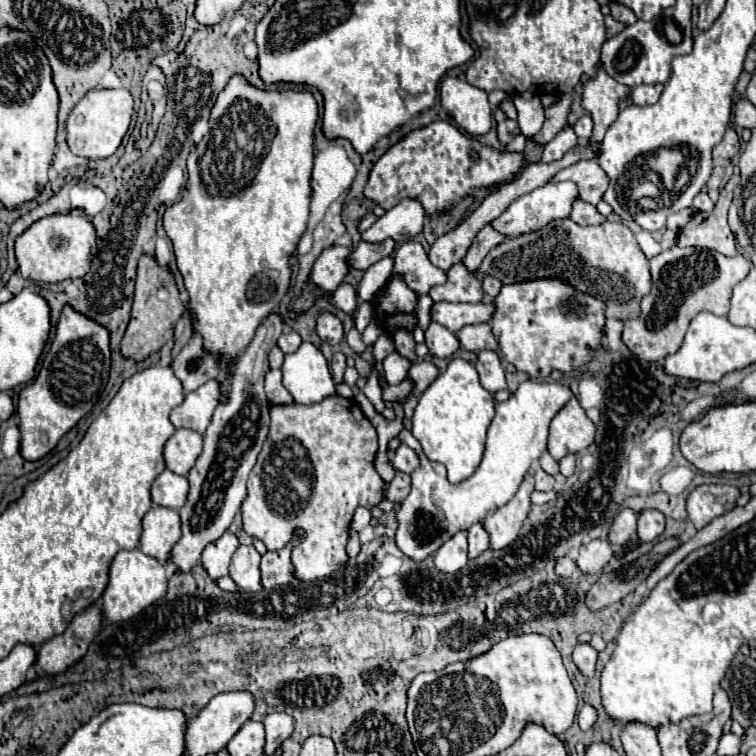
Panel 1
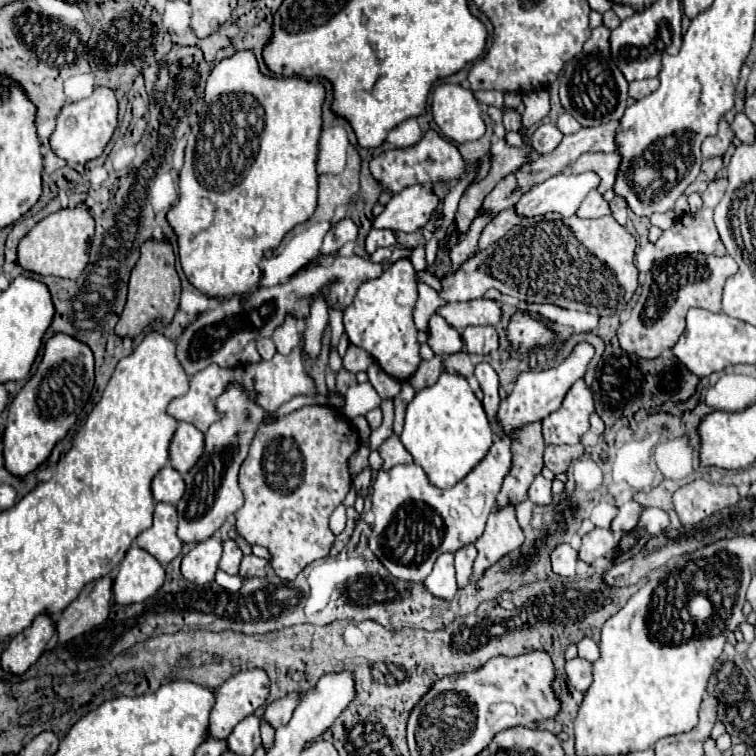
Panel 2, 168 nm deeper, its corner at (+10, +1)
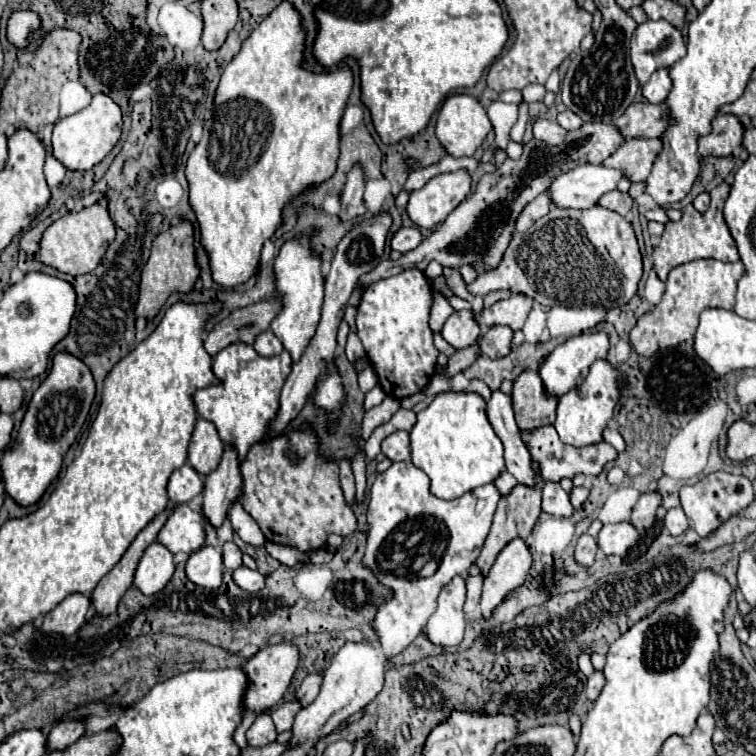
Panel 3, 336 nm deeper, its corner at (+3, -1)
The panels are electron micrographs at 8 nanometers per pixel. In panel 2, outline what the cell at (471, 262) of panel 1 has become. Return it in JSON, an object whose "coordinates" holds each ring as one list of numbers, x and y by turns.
{"coordinates":[[504,209,500,211,482,231,480,241,478,241,478,249,486,249,490,243,498,241,502,235,506,235,516,223,518,223,518,215,514,213,514,209]]}

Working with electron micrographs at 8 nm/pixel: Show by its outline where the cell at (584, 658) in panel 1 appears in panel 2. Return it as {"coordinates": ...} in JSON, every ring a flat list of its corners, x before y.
{"coordinates":[[576,657,576,659,566,661,564,667,566,667,566,675,568,675,570,683,576,689,586,691,590,687,590,683,592,683,592,663,590,661]]}

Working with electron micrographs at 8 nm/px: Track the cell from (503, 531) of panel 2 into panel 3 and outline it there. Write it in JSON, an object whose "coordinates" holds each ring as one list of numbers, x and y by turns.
{"coordinates":[[513,539,497,557,487,579,483,581,481,595,481,615,491,619,495,607,507,599,507,595,519,589,525,583,525,577,531,569,531,553,525,541]]}

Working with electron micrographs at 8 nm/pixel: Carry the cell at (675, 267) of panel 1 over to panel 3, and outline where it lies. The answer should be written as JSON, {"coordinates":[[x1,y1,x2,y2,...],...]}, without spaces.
{"coordinates":[[699,259,699,261,689,261,685,265,675,267,667,277,665,295,661,303,653,307,649,313,645,313,637,321,637,327,631,331,633,349,643,357,651,357,659,349,675,347,683,341,691,341,695,337,695,331,699,325,699,313,703,309,707,307,733,309,737,281,743,275,743,271,745,267,741,261,723,263,717,259]]}

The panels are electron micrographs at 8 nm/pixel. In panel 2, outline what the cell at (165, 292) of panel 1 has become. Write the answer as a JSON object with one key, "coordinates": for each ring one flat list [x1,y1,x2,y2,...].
{"coordinates":[[146,241,140,247,140,259,136,261,128,281,128,299,116,325,118,337,134,339,148,327,148,323,152,325,154,321,172,321,180,301,180,279,174,261,174,251,166,241]]}

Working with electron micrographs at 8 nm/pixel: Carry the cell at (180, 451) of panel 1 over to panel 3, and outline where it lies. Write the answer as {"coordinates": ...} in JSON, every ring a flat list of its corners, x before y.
{"coordinates":[[199,417,189,443,189,463,193,465,193,469,207,477,211,471,217,469,223,451,225,445,219,439,217,427,211,421]]}

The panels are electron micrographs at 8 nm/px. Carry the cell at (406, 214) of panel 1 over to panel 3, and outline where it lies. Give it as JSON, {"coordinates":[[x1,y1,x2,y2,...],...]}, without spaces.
{"coordinates":[[459,169,453,173,441,173,433,177,423,189,413,191,407,203,411,221,417,227,433,229,437,223,461,203,471,191,471,173]]}

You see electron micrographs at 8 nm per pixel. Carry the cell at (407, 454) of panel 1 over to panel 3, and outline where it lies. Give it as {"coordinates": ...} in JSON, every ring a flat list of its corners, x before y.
{"coordinates":[[395,431,387,435,381,443,383,455,391,461,405,461,409,459,409,433,407,431]]}

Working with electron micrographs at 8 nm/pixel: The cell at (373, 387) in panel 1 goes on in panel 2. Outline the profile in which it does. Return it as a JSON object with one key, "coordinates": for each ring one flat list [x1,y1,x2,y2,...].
{"coordinates":[[359,416,354,418,352,420,352,423,354,423,354,427,358,429,358,433,360,435,360,442,364,445,367,445,369,443,371,430,365,416]]}

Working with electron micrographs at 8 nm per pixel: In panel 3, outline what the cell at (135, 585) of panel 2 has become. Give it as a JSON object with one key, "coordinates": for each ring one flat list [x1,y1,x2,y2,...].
{"coordinates":[[153,541,145,549,145,553,137,565,133,585,143,595,153,595,169,583,173,571,175,571,173,553,165,545,161,545,159,541]]}

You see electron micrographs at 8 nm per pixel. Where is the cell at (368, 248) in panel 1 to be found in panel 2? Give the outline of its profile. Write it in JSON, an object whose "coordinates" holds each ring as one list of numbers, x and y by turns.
{"coordinates":[[372,229,366,237,364,249,368,255,372,255,378,247,392,247,396,243,396,235,390,229]]}

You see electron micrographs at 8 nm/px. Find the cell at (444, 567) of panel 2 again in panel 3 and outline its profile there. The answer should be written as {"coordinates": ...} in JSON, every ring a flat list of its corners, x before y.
{"coordinates":[[457,575,441,591,439,607,427,621,425,635,433,645,451,647,463,641,463,631,465,631,463,603,465,603,465,581,463,577]]}

